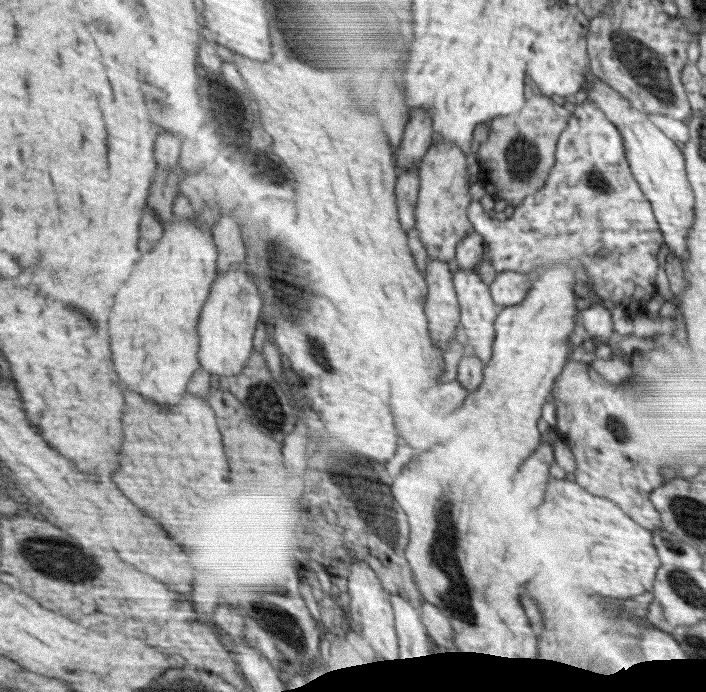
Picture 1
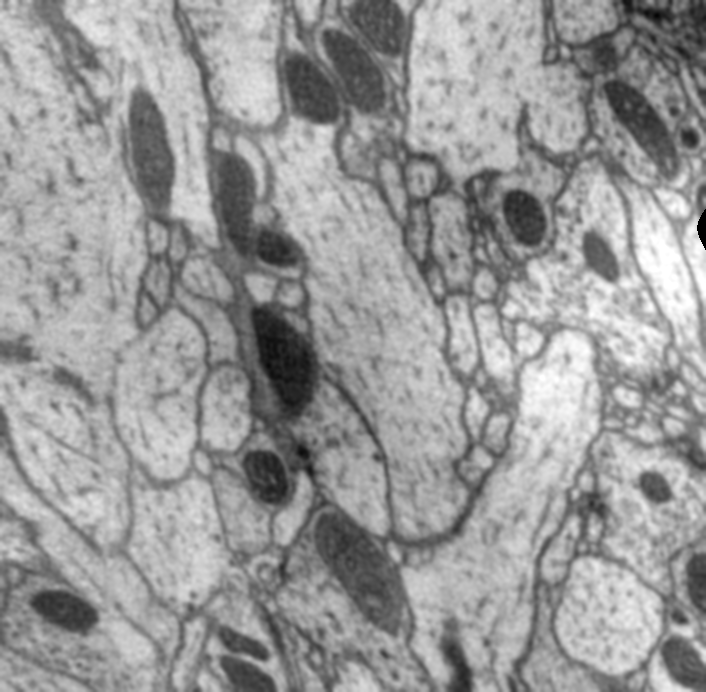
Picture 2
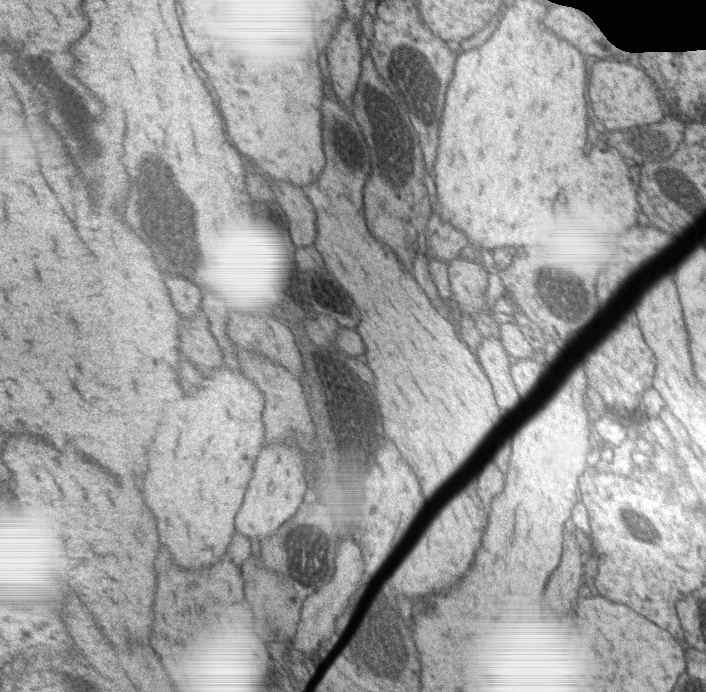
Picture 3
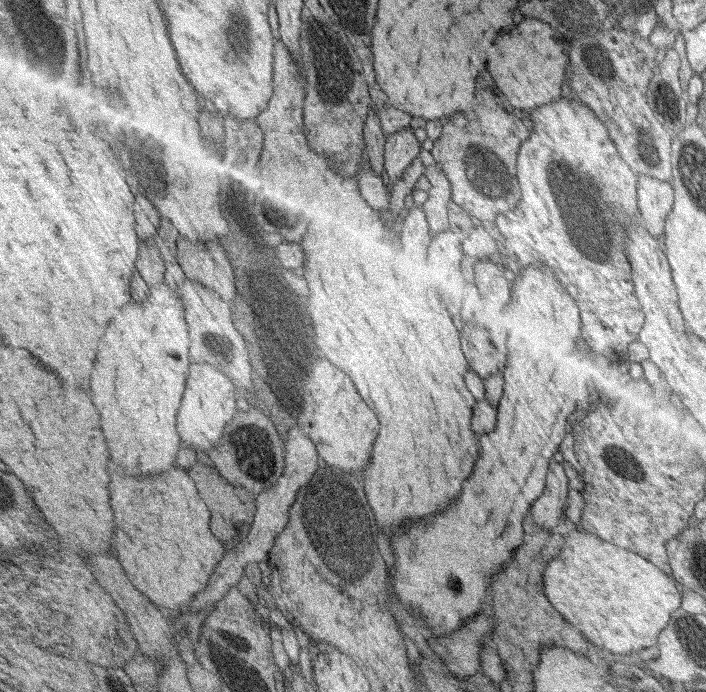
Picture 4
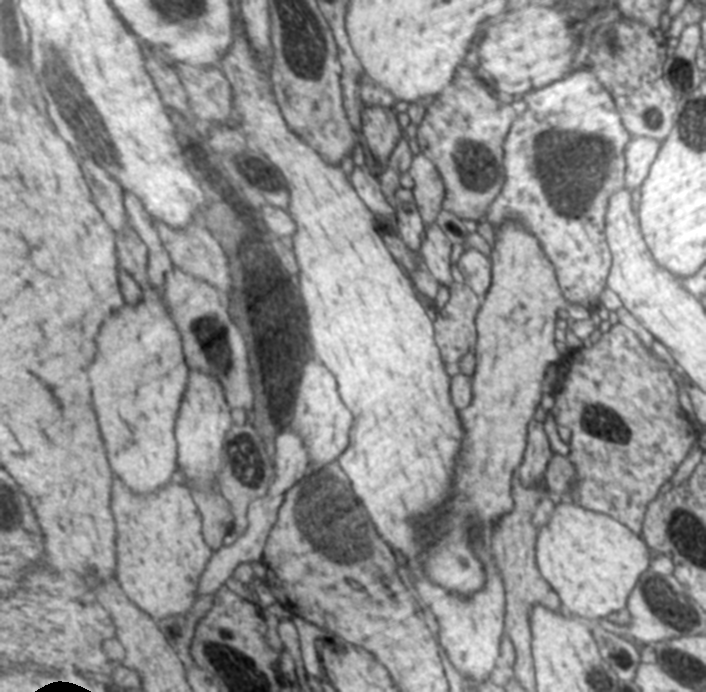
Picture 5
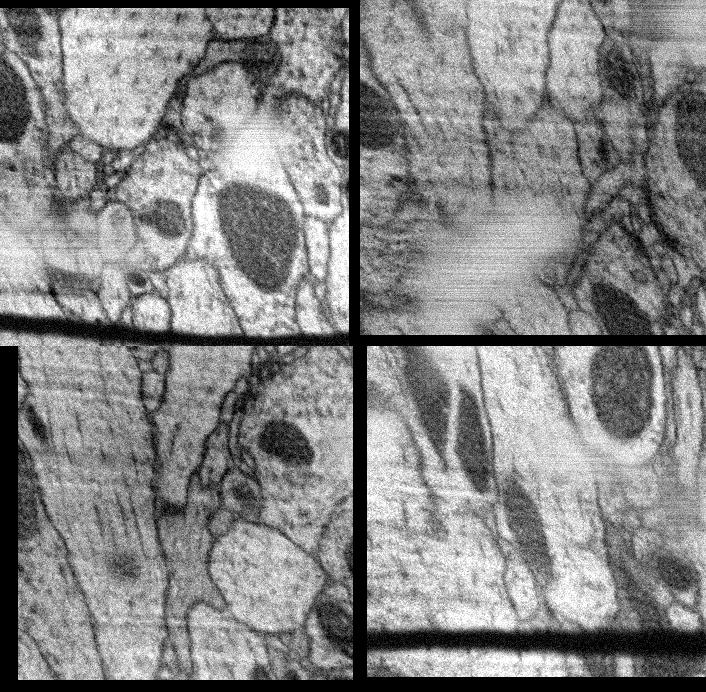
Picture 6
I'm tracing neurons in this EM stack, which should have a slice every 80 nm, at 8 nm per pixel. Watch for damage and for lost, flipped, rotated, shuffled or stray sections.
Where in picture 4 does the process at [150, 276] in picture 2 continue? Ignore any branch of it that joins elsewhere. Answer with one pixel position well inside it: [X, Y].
[152, 264]

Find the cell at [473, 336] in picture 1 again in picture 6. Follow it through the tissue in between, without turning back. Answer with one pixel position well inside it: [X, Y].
[113, 290]

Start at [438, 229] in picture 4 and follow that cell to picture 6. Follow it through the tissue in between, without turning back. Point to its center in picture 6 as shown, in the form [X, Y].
[117, 237]

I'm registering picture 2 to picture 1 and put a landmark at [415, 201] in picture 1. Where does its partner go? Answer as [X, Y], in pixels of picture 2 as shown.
[423, 246]

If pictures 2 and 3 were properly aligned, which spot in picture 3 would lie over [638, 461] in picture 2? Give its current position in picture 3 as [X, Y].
[615, 497]

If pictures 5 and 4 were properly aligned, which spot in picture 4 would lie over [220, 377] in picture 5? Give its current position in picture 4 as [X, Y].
[229, 379]

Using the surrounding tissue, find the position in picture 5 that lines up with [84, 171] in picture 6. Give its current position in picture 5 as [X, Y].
[387, 114]

